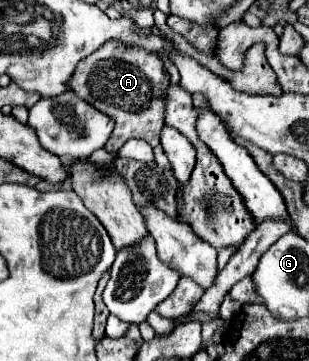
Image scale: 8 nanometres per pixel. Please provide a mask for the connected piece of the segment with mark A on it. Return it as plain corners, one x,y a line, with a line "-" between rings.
106,41
98,51
78,63
70,79
70,87
80,99
114,119
114,131
104,147
108,153
116,153
128,139
138,137
152,145
156,157
154,161
160,167
170,167
160,147
160,129
164,125
164,95
168,85
170,75
158,55
124,45
122,41

